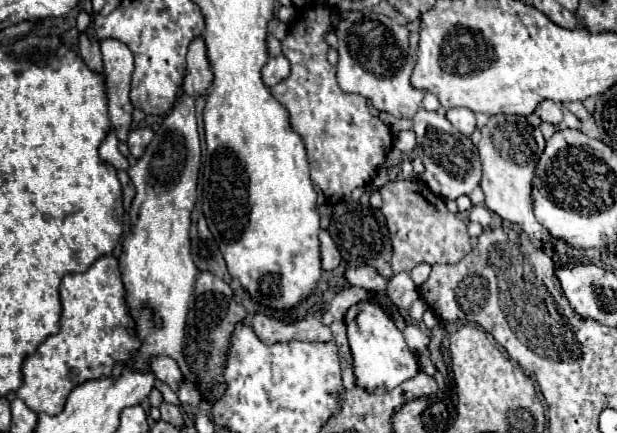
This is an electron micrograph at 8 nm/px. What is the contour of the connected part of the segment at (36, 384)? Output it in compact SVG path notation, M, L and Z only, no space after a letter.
M112 254L98 258L86 272L66 274L60 286L62 300L62 316L60 316L60 332L56 336L48 336L34 354L30 354L22 364L22 386L18 388L18 398L36 414L60 414L66 398L72 388L90 378L110 376L114 364L128 364L136 354L136 324L128 314L124 304L124 286L118 270L118 260Z

